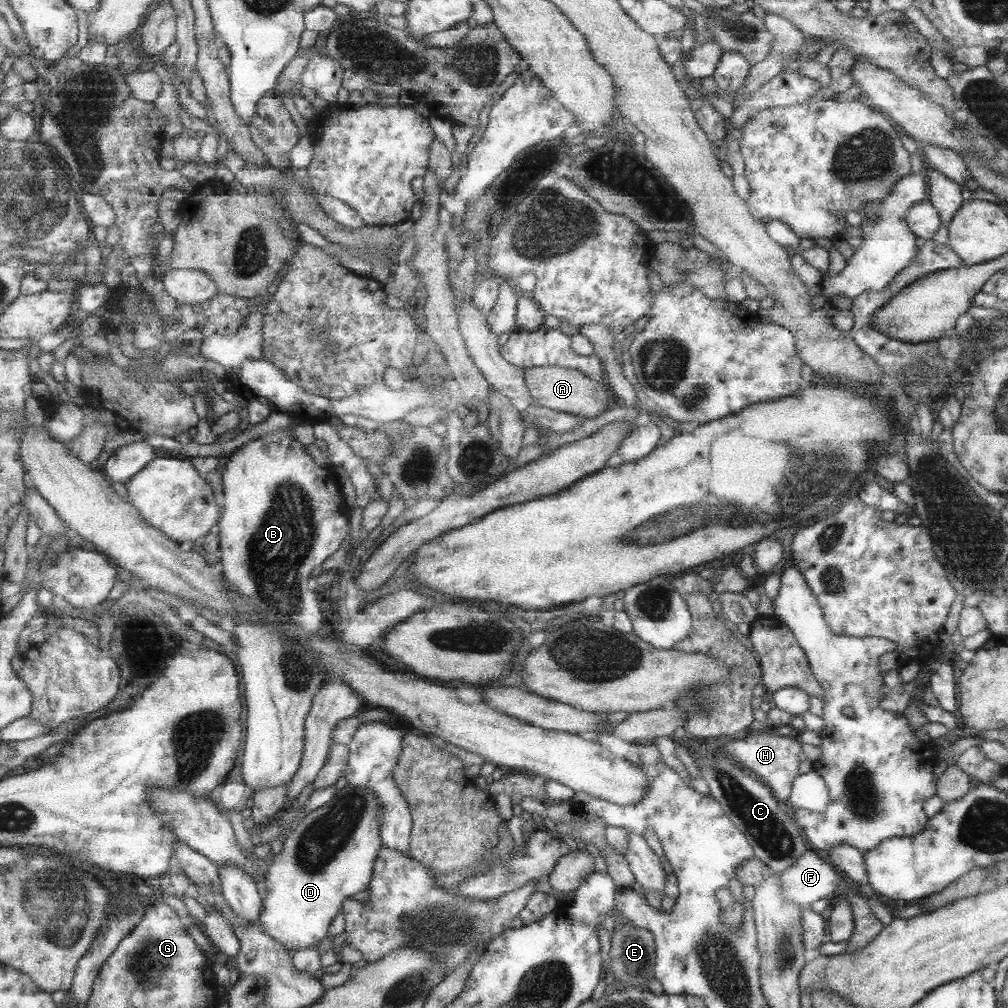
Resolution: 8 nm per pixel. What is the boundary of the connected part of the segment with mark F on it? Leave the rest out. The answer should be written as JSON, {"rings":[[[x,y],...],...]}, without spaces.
{"rings":[[[809,848],[780,873],[784,897],[801,908],[819,898],[833,900],[845,882],[824,855]]]}

